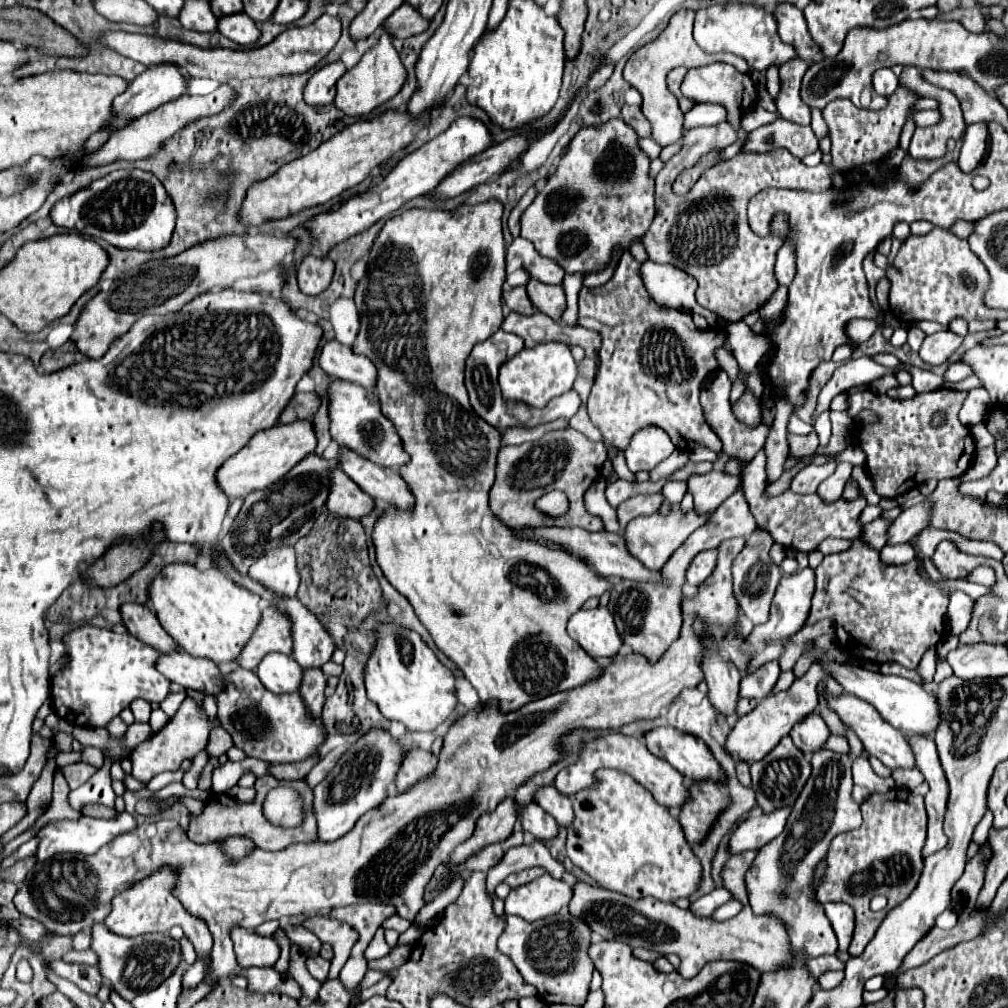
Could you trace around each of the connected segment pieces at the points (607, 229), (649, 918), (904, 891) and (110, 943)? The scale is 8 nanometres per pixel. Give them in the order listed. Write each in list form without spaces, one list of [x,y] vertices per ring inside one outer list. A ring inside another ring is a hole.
[[[612,119],[612,121],[604,123],[604,125],[600,125],[600,129],[580,129],[576,133],[576,137],[572,139],[572,143],[568,145],[566,155],[560,159],[558,167],[548,177],[546,187],[536,195],[536,199],[532,201],[532,205],[522,213],[520,225],[522,225],[522,237],[528,239],[542,257],[548,257],[548,259],[556,261],[558,265],[562,265],[566,269],[566,273],[590,275],[590,273],[598,273],[598,271],[602,271],[602,269],[608,267],[608,263],[612,261],[612,253],[614,253],[616,247],[622,247],[624,251],[628,251],[630,245],[632,245],[632,241],[642,241],[642,237],[648,233],[648,227],[650,227],[652,219],[654,219],[654,177],[650,177],[650,157],[638,147],[638,135],[636,135],[636,131],[630,125],[626,125],[622,119]]]
[[[756,851],[740,853],[730,857],[722,869],[722,885],[732,885],[732,897],[742,903],[742,911],[728,921],[714,921],[710,917],[696,917],[688,909],[680,909],[672,903],[662,903],[652,897],[632,899],[616,891],[608,891],[602,887],[592,887],[582,881],[574,887],[574,897],[570,901],[570,913],[588,921],[592,925],[594,935],[600,935],[608,941],[622,941],[630,947],[646,947],[658,951],[660,955],[676,953],[680,957],[680,967],[686,969],[686,979],[692,979],[706,963],[726,959],[746,963],[764,973],[768,965],[776,965],[780,957],[784,957],[784,949],[788,949],[788,937],[784,937],[784,929],[780,929],[780,921],[772,921],[772,917],[756,917],[748,905],[744,875],[752,865]]]
[[[894,787],[890,793],[872,793],[862,805],[860,829],[838,833],[826,855],[826,873],[818,887],[820,903],[842,901],[856,913],[856,929],[848,947],[850,955],[860,955],[874,937],[876,929],[884,921],[886,913],[900,905],[916,887],[922,873],[922,847],[926,839],[926,809],[924,797],[912,795],[908,789]],[[874,895],[886,895],[888,905],[884,911],[870,911],[870,899]]]
[[[102,923],[92,927],[92,949],[100,957],[100,973],[108,979],[114,991],[132,1001],[138,993],[156,989],[164,979],[168,979],[182,961],[180,941],[174,941],[168,933],[154,933],[154,935],[140,935],[140,937],[120,937],[108,931]]]

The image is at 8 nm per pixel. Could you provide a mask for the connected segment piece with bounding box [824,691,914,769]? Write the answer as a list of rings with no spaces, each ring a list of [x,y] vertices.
[[[824,691],[824,699],[826,699],[828,707],[830,707],[832,711],[836,711],[836,715],[840,717],[840,721],[858,735],[858,739],[862,741],[864,749],[866,749],[870,755],[878,757],[878,759],[880,759],[886,767],[890,767],[890,769],[898,769],[898,767],[912,769],[912,767],[914,767],[914,763],[912,763],[912,749],[910,749],[910,745],[908,745],[908,741],[906,741],[906,735],[900,733],[898,729],[894,729],[892,725],[888,725],[888,723],[880,717],[880,713],[876,713],[876,709],[872,709],[872,705],[868,705],[866,701],[860,701],[858,697],[848,697],[848,693],[832,695],[832,693]]]

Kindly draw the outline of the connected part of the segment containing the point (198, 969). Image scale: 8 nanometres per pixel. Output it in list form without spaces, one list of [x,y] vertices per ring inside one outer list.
[[[200,957],[196,959],[196,963],[184,973],[184,977],[182,977],[182,991],[186,991],[186,989],[196,989],[196,985],[202,981],[202,977],[204,977],[204,961],[200,961]]]

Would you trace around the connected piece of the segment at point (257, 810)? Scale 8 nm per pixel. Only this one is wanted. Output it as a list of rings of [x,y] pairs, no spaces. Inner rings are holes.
[[[266,775],[266,777],[260,777],[256,781],[256,799],[252,803],[240,803],[236,801],[234,797],[230,795],[214,795],[208,803],[206,803],[206,809],[204,813],[196,819],[192,817],[192,823],[188,827],[188,837],[192,841],[196,841],[198,845],[204,845],[204,843],[212,843],[212,841],[220,841],[220,839],[226,839],[226,837],[248,837],[254,841],[256,847],[264,847],[264,849],[270,849],[270,851],[276,851],[276,849],[284,849],[288,847],[290,843],[314,843],[318,841],[318,829],[316,829],[316,817],[313,813],[313,790],[310,789],[310,785],[300,779],[300,781],[282,781],[282,779],[276,779],[272,775]],[[282,783],[288,783],[290,787],[298,789],[298,793],[303,798],[304,808],[304,823],[298,827],[298,829],[282,829],[282,827],[274,827],[262,813],[262,803],[264,803],[264,797],[270,789],[282,785]]]

